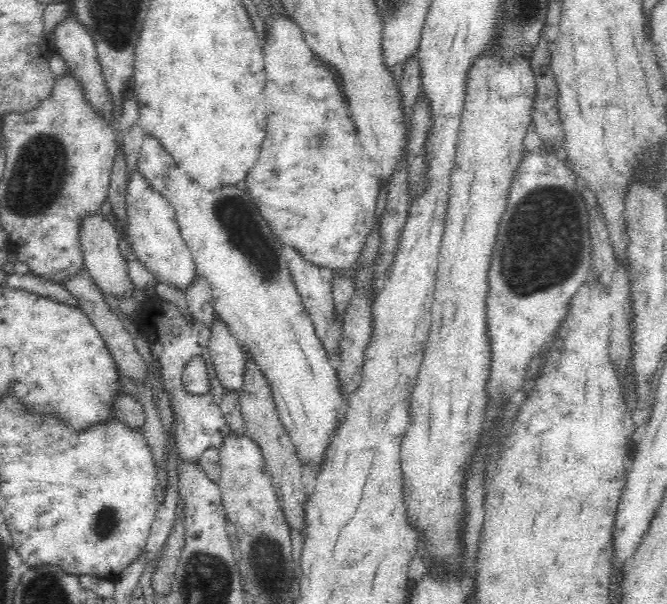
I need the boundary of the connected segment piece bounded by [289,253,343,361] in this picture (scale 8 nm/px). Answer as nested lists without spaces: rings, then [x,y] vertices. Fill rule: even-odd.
[[[296,253],[293,259],[289,260],[289,267],[292,270],[294,284],[297,286],[297,291],[301,294],[304,308],[312,319],[318,338],[331,359],[333,361],[339,360],[340,356],[342,356],[340,347],[343,339],[343,317],[337,311],[334,295],[332,294],[331,281],[322,277],[319,266],[304,260],[300,253]]]

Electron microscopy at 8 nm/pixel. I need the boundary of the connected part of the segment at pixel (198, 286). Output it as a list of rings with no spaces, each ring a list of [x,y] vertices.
[[[198,277],[193,285],[185,292],[188,313],[193,320],[210,328],[216,320],[217,314],[213,307],[212,291],[210,285],[202,277]]]

